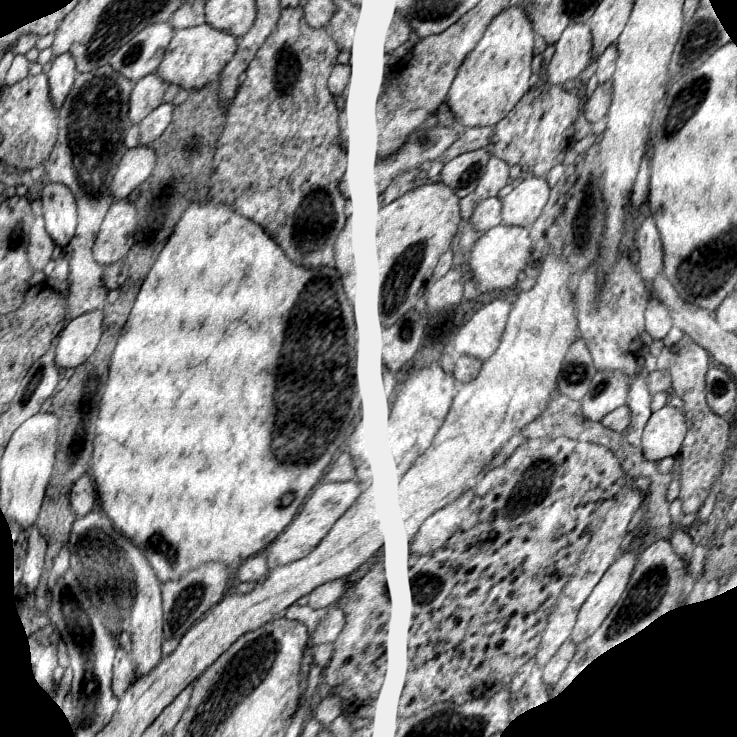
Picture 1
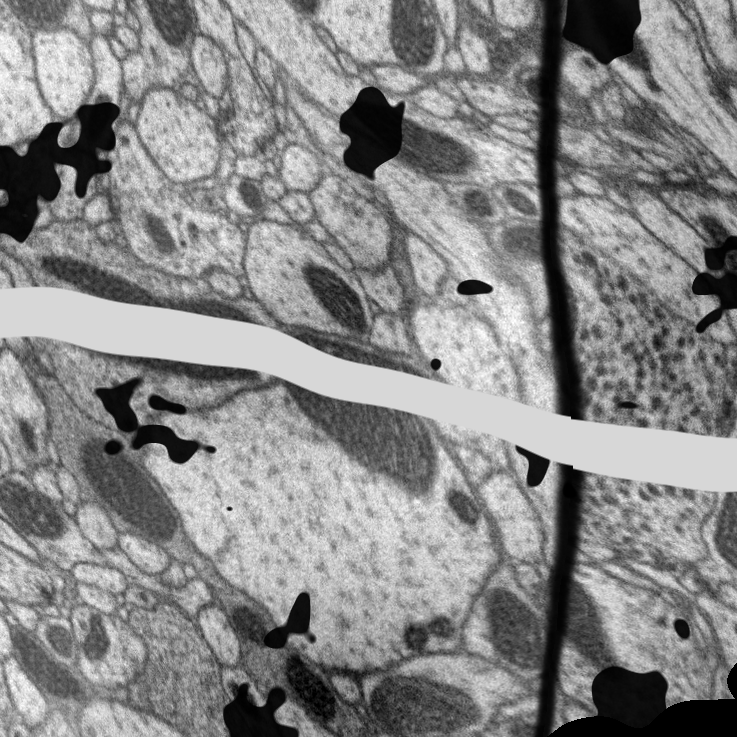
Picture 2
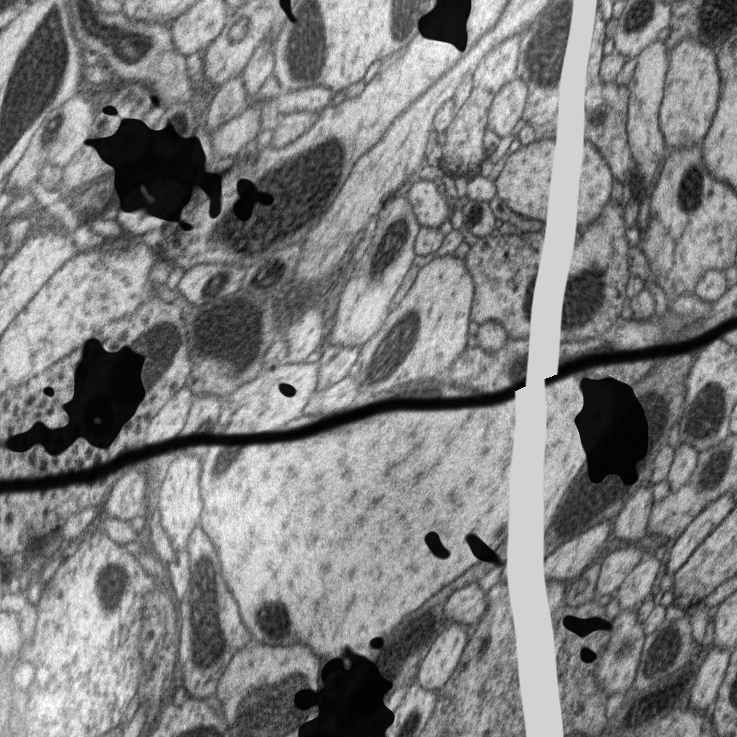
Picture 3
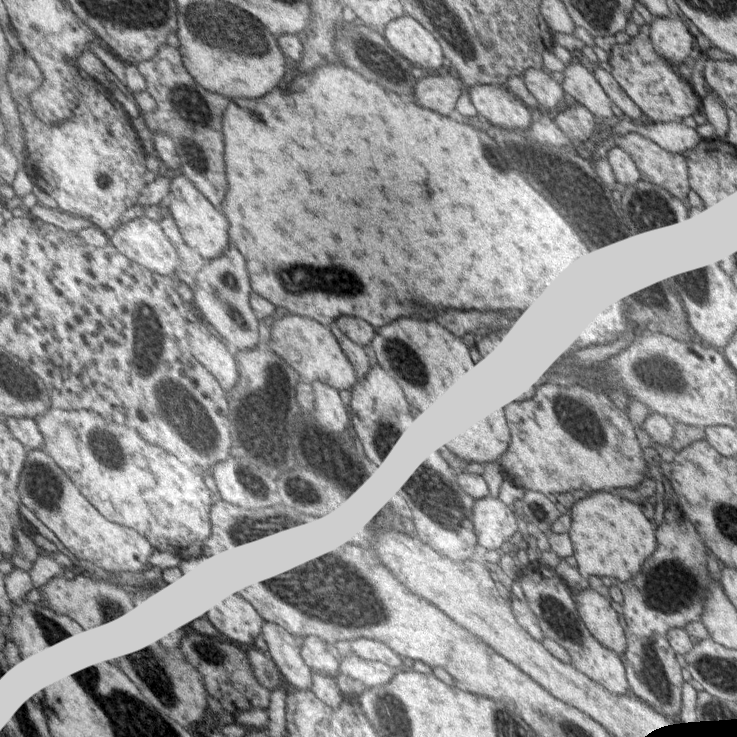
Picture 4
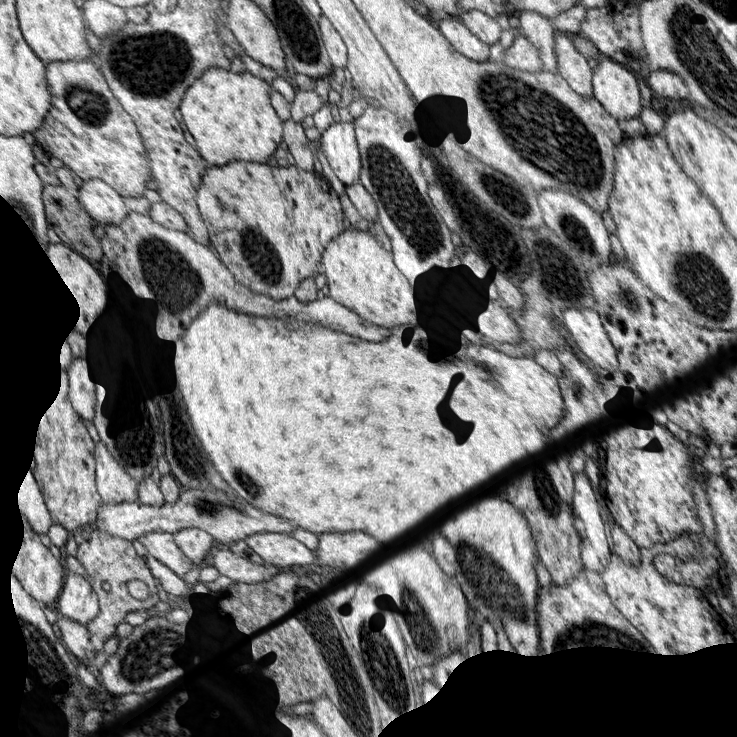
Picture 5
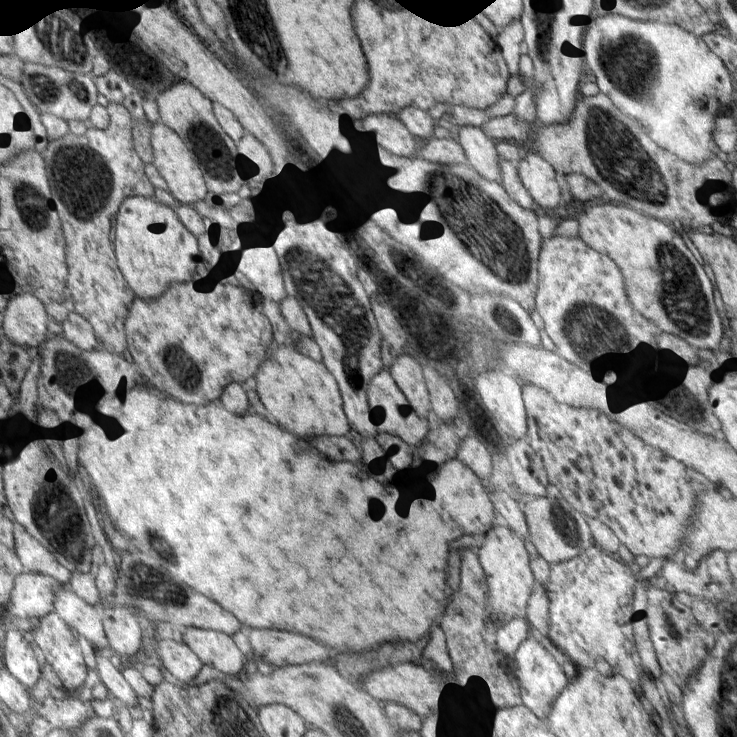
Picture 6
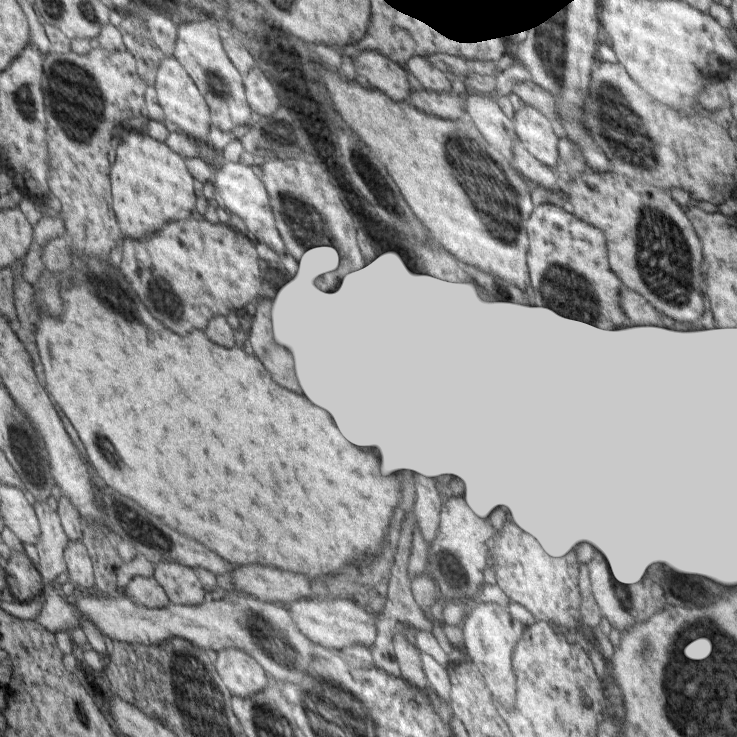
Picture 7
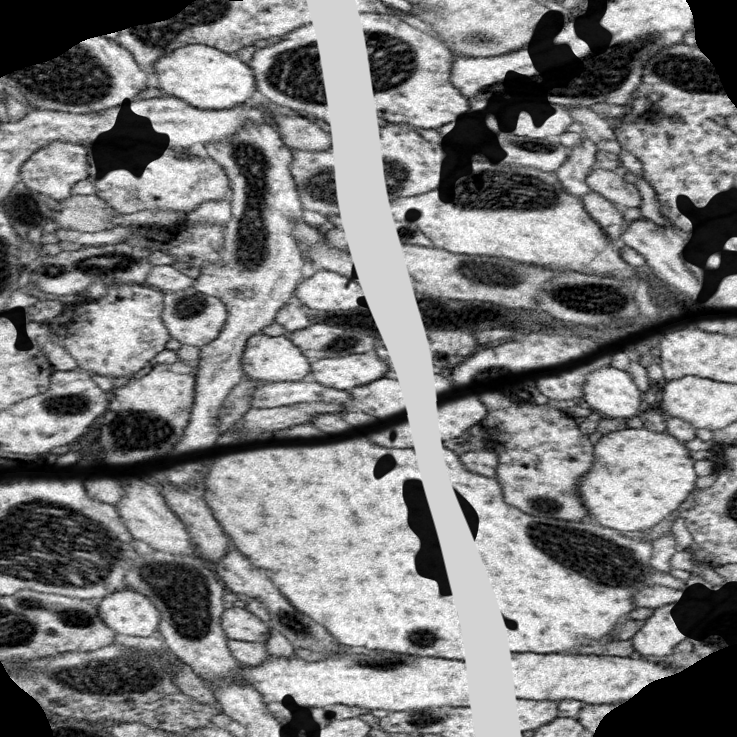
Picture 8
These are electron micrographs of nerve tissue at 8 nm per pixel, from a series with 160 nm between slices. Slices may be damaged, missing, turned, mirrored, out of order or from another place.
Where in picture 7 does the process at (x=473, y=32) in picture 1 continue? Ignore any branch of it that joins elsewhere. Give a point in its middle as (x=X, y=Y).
(x=188, y=273)

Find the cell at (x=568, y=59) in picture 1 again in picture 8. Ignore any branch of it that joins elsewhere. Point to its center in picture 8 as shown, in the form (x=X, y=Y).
(x=703, y=403)

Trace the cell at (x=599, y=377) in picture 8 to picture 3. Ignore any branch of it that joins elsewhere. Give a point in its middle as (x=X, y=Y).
(x=432, y=212)

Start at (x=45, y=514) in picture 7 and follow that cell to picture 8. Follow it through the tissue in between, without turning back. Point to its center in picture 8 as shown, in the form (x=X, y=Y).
(x=339, y=733)

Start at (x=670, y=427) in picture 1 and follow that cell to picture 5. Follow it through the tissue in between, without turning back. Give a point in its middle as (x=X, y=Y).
(x=618, y=91)

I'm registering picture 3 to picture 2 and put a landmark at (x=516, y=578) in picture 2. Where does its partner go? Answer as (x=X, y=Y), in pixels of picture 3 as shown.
(x=182, y=567)

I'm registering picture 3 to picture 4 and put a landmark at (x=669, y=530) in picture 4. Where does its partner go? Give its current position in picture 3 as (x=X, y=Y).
(x=633, y=182)

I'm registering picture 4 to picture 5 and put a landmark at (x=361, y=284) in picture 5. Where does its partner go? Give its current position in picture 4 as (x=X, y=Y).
(x=442, y=362)

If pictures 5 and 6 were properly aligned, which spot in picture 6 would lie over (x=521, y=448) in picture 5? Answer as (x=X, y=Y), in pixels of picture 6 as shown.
(x=439, y=576)

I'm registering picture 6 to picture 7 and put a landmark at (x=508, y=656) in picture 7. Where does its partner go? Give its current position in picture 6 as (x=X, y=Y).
(x=548, y=690)

